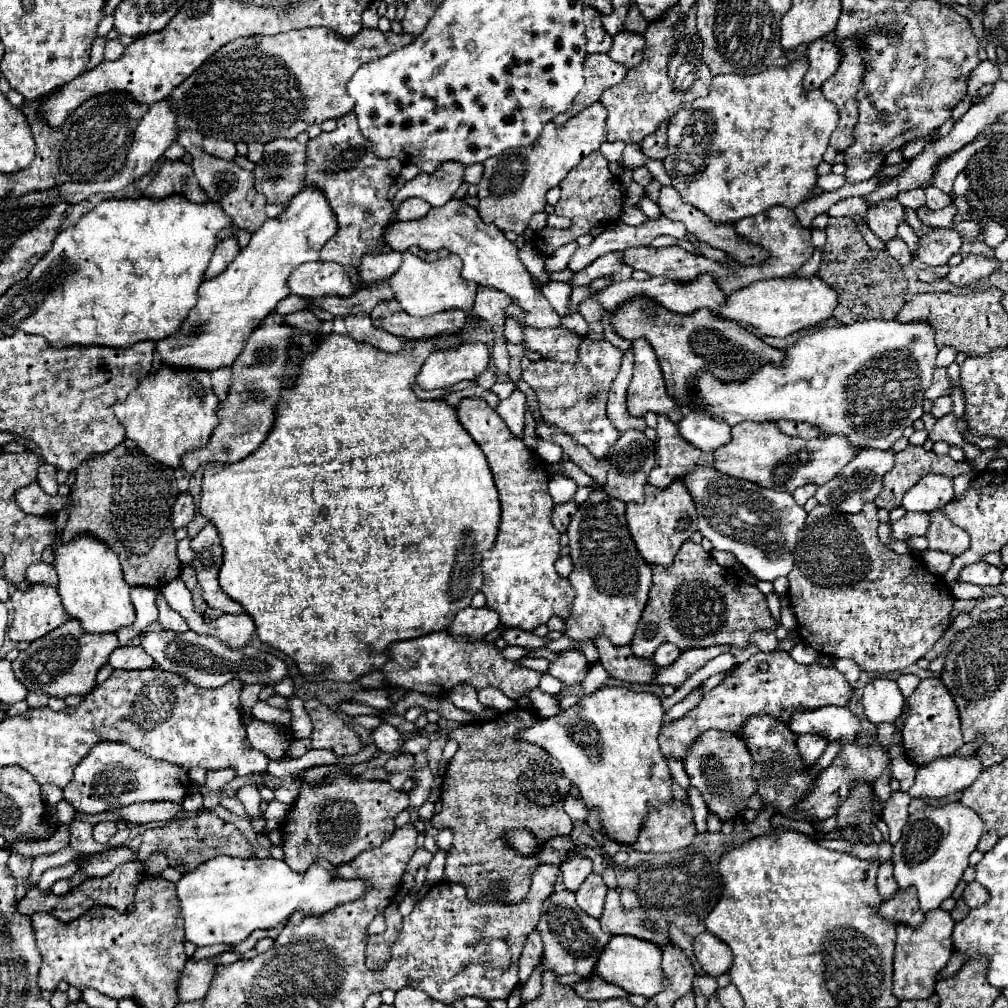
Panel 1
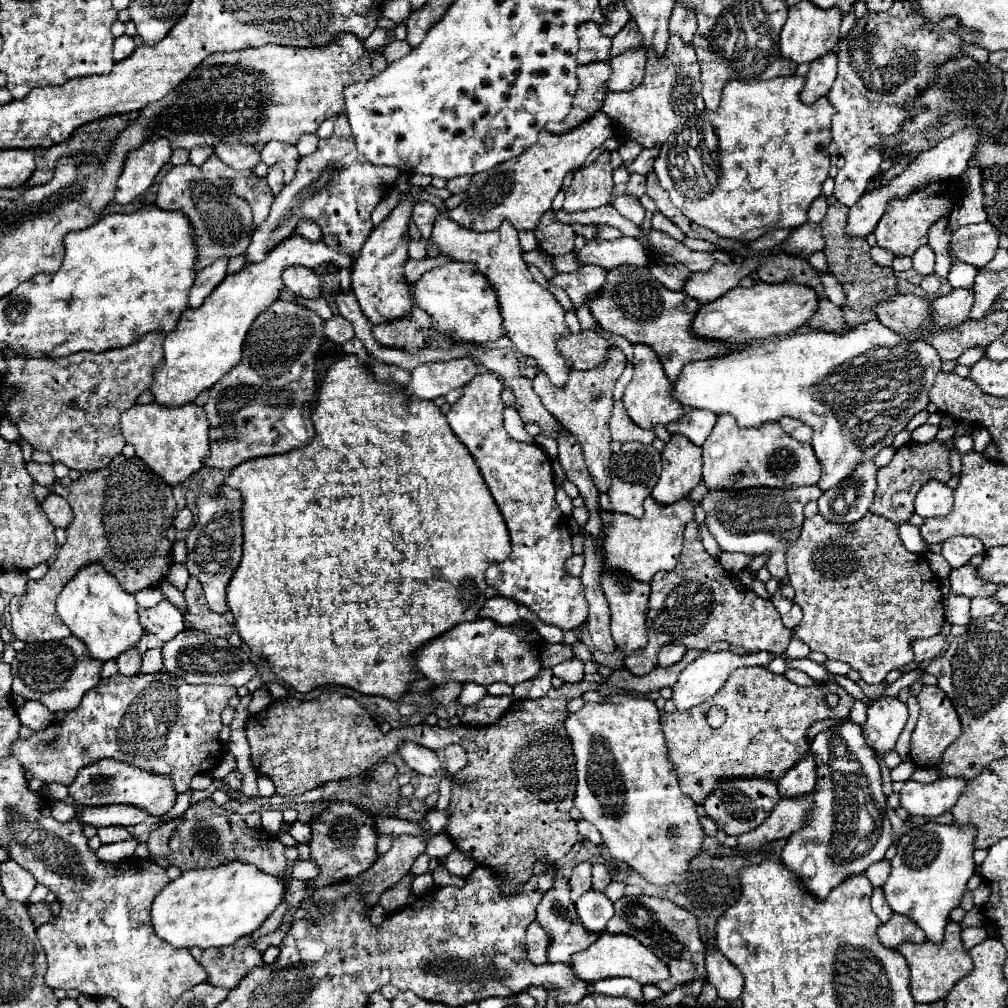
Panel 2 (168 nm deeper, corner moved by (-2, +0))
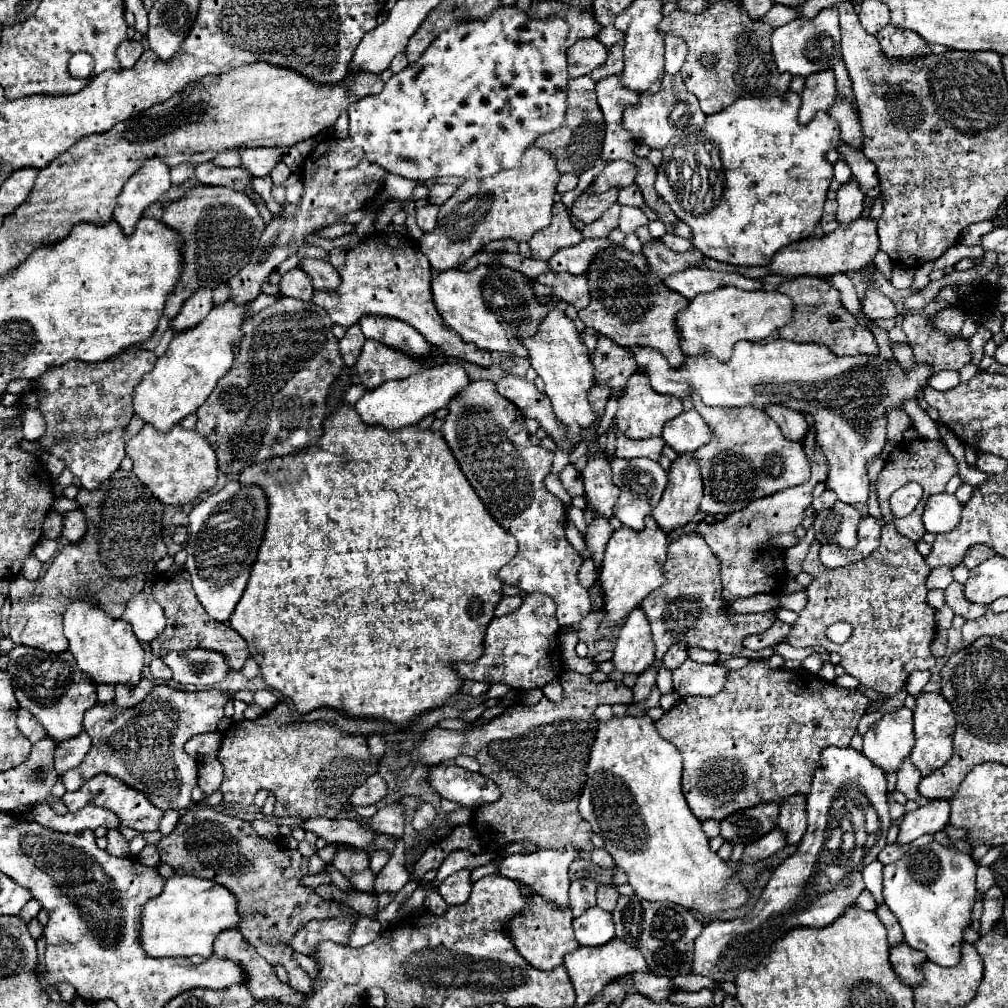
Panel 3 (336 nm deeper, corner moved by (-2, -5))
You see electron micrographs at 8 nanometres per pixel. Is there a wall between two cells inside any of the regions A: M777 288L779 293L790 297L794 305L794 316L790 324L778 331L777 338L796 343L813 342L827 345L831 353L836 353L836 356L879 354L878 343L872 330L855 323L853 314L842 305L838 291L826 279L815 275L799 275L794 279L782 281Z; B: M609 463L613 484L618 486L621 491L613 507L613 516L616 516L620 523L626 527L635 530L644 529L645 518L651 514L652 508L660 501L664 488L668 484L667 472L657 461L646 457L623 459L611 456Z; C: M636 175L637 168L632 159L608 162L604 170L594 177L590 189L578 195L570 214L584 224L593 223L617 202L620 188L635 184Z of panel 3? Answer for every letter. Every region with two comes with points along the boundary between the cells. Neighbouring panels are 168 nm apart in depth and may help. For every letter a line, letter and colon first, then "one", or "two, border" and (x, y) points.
A: one
B: one
C: two, border (619, 188), (611, 187), (602, 192), (594, 192), (590, 189)

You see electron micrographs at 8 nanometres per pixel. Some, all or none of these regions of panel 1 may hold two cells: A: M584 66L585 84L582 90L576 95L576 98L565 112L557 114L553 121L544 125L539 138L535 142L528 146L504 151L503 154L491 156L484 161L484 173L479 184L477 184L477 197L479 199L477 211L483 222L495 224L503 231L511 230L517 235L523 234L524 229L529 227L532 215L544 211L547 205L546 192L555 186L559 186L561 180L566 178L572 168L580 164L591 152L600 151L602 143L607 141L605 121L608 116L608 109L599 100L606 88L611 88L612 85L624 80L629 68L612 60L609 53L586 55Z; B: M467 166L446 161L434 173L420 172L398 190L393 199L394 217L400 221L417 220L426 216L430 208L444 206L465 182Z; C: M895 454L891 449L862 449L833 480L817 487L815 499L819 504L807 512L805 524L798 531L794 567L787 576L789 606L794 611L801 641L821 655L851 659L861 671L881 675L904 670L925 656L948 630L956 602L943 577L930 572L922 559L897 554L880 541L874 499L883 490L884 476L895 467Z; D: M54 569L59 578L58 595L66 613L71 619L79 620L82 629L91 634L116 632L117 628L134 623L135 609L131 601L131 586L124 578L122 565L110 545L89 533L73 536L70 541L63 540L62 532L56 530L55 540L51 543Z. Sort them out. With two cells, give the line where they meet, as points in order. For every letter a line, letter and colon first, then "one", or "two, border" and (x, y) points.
A: two, border (599, 101), (590, 103), (578, 113), (562, 122), (552, 121)
B: two, border (433, 206), (425, 199), (412, 196), (406, 197), (394, 208)
C: two, border (873, 502), (868, 501), (858, 511), (852, 513), (835, 511), (826, 503), (819, 504)
D: one

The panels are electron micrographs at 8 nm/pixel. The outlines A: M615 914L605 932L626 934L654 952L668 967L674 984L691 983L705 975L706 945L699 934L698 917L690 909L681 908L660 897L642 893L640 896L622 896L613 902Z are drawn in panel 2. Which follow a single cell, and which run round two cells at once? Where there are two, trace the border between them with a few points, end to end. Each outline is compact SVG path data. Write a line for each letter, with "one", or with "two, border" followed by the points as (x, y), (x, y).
A: one

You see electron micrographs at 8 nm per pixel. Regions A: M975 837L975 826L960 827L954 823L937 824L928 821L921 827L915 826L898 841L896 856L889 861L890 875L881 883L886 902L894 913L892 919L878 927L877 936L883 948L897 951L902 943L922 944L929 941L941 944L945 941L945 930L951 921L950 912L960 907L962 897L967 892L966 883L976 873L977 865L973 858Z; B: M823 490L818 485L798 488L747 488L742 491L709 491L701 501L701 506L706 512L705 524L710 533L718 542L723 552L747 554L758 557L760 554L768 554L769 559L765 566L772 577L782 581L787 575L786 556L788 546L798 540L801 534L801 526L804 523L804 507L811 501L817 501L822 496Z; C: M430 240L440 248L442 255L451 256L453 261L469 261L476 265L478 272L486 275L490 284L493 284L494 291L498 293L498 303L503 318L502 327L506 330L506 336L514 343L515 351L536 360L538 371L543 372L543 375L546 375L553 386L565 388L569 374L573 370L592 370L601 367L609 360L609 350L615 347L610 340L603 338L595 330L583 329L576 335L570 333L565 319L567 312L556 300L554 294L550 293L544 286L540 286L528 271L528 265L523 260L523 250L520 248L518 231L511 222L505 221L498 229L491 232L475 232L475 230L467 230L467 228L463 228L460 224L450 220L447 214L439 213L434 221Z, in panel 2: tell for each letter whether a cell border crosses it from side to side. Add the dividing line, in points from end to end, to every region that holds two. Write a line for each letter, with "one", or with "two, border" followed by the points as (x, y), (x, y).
A: two, border (894, 914), (900, 914), (914, 922), (927, 940)
B: one
C: two, border (571, 335), (560, 338), (556, 342), (556, 346), (557, 350), (570, 363), (573, 369)

